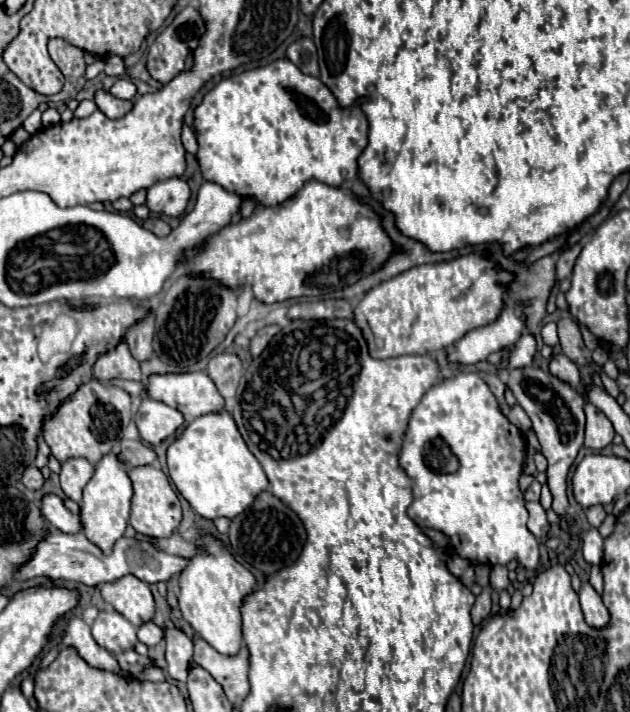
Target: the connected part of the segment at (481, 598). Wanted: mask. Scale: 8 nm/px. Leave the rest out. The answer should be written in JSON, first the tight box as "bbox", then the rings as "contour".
{"bbox":[472,587,490,625],"contour":[[[484,587],[484,591],[476,597],[476,603],[472,609],[472,621],[474,625],[480,625],[488,617],[490,617],[490,587]]]}

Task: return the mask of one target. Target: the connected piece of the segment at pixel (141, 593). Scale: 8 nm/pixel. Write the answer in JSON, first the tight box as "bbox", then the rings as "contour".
{"bbox":[100,575,154,627],"contour":[[[128,575],[116,583],[100,585],[102,597],[110,603],[120,615],[124,615],[134,627],[140,627],[154,619],[154,597],[150,587],[144,585],[140,579]]]}

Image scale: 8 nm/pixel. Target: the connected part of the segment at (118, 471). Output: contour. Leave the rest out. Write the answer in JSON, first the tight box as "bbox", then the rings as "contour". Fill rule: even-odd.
{"bbox":[80,451,132,553],"contour":[[[110,451],[96,463],[94,475],[84,487],[84,499],[80,503],[80,519],[84,525],[84,535],[100,549],[104,549],[104,553],[110,553],[114,541],[120,539],[126,531],[130,519],[130,499],[132,499],[132,485],[128,477],[128,467],[120,459],[118,451]]]}

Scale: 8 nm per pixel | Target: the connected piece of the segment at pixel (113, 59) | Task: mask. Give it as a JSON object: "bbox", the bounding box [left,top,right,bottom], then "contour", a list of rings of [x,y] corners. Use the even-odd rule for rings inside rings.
{"bbox":[104,55,124,77],"contour":[[[106,55],[104,57],[104,71],[106,75],[116,75],[120,77],[124,73],[124,59],[120,55]]]}

